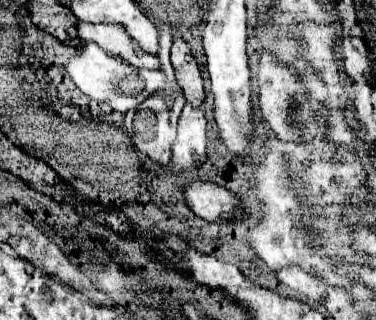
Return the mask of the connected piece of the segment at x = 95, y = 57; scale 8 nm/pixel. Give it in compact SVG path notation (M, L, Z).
M86 42L80 52L68 58L64 64L64 70L70 74L70 80L92 100L96 102L106 102L114 110L126 114L128 110L136 108L136 104L144 102L152 92L162 90L164 94L170 96L168 82L164 82L164 74L160 70L146 70L146 68L136 68L108 52L104 52L98 44Z

